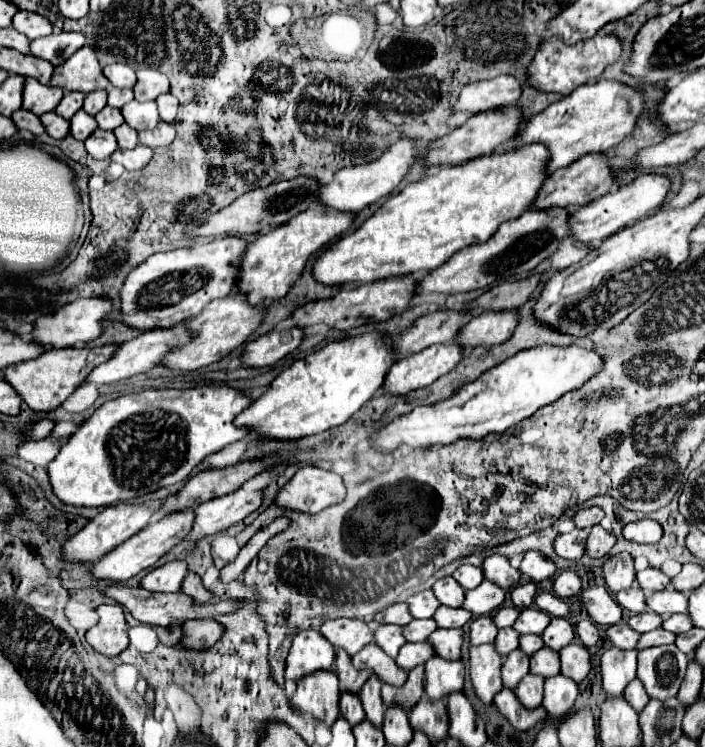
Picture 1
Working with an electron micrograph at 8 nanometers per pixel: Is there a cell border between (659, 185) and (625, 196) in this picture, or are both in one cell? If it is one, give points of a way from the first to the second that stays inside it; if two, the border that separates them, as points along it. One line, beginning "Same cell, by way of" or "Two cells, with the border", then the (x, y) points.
Same cell, by way of (641, 190)

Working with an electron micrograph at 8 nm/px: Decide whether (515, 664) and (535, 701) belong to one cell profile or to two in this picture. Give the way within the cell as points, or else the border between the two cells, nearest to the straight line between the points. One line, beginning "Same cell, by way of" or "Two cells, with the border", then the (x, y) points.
Two cells, with the border (514, 690), (516, 690), (516, 687), (518, 687), (520, 681), (522, 681), (522, 679), (526, 677), (526, 675), (529, 675), (529, 673)

